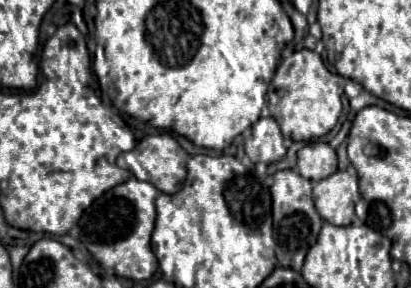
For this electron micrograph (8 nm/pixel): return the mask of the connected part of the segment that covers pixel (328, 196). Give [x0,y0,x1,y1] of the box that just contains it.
[313,171,359,225]

